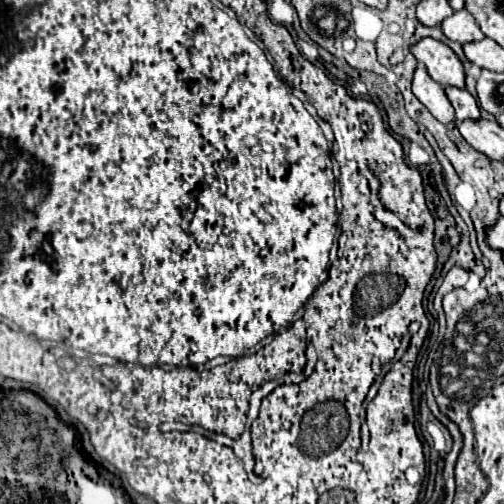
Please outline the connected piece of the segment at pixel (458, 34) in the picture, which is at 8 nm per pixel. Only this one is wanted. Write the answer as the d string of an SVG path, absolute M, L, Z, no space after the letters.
M458 10L450 18L446 18L442 22L442 32L446 34L446 38L456 40L460 44L468 44L468 42L484 38L482 30L478 28L476 20L472 18L468 10Z

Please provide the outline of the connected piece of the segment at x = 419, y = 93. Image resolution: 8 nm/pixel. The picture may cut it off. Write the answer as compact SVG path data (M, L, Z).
M418 64L416 72L414 72L414 80L412 80L412 92L416 94L416 98L420 102L424 102L424 106L428 106L428 110L432 112L432 116L442 122L442 124L450 124L456 120L456 114L452 110L452 104L448 102L446 94L444 94L444 86L434 82L424 64Z

